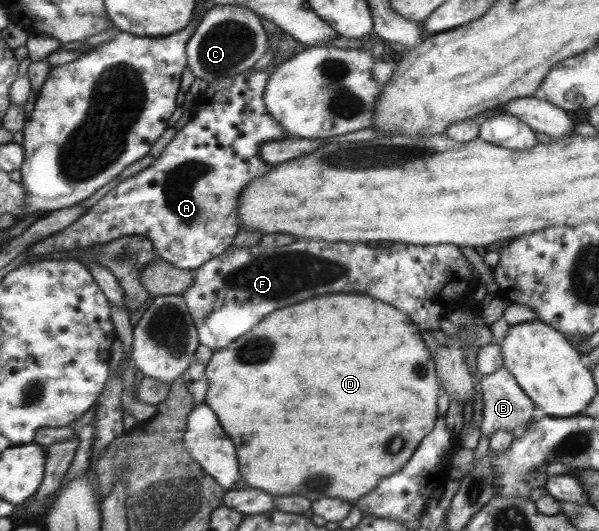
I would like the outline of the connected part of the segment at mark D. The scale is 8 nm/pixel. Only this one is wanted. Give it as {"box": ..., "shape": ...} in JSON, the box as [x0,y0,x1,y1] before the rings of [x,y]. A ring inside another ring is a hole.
{"box":[203,294,439,501],"shape":[[[329,294],[305,300],[289,308],[275,310],[269,316],[263,316],[261,322],[256,323],[251,331],[239,336],[234,343],[229,343],[223,349],[214,350],[206,364],[205,375],[209,387],[203,404],[214,410],[215,416],[219,416],[219,424],[227,428],[227,436],[235,440],[235,448],[239,448],[239,472],[243,472],[243,480],[247,480],[247,486],[259,488],[271,496],[303,496],[307,500],[319,500],[331,496],[353,501],[371,492],[381,478],[395,474],[409,462],[418,444],[434,428],[437,418],[435,400],[439,392],[438,372],[435,372],[429,360],[429,350],[425,348],[421,336],[417,334],[417,326],[413,326],[411,321],[401,310],[365,294],[363,296]]]}

